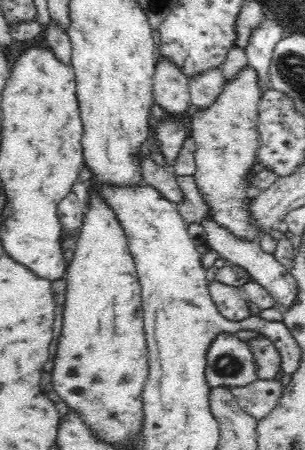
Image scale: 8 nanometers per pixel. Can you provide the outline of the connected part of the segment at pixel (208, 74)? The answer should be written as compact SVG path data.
M215 67L198 76L192 76L188 82L190 104L202 110L219 97L220 90L227 83L227 79L224 78L220 68Z

